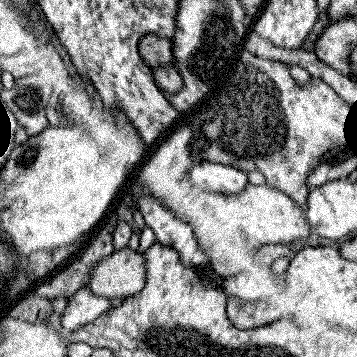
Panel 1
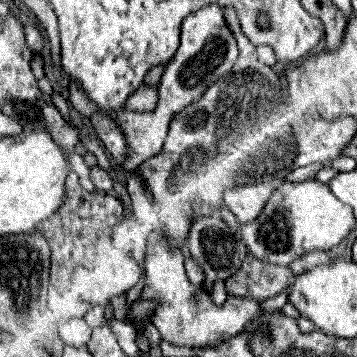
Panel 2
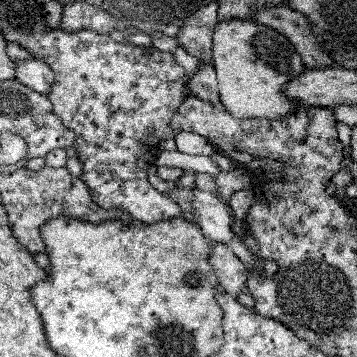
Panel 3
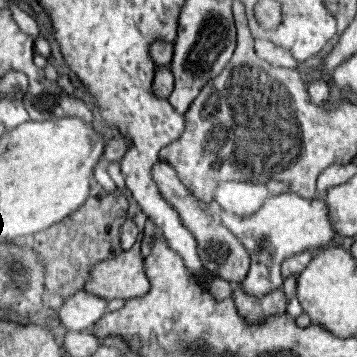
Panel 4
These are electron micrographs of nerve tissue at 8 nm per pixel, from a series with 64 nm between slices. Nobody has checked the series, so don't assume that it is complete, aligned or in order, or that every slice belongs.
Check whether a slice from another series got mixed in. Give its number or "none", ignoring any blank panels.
3

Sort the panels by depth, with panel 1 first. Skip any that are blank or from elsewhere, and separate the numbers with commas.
1, 4, 2

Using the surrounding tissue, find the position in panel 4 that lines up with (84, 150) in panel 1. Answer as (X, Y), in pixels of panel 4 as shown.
(67, 139)

